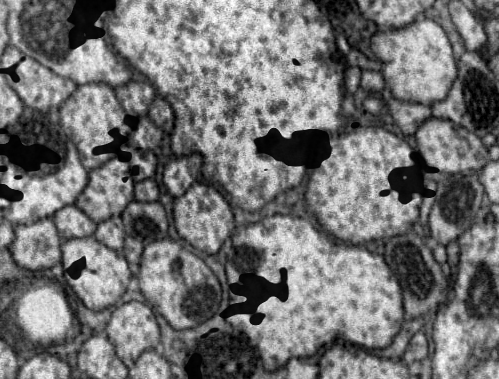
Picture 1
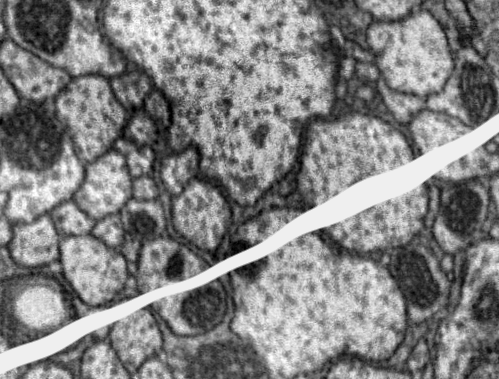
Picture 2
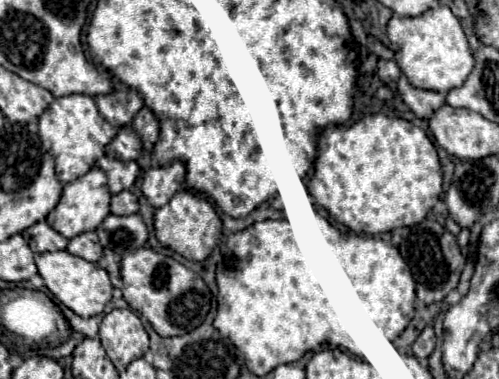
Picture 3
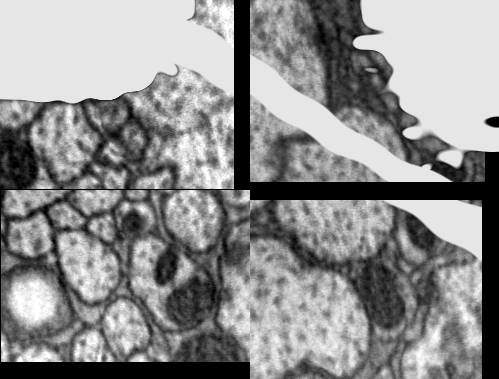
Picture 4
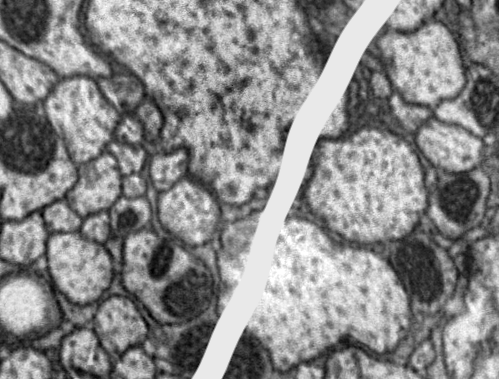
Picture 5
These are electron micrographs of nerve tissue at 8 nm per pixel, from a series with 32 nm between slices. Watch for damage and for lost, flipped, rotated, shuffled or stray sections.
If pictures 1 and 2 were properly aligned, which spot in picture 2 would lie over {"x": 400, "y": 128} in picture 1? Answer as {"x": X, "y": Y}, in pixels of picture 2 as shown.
{"x": 395, "y": 118}

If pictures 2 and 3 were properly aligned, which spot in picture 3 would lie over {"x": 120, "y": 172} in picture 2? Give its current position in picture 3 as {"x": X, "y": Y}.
{"x": 100, "y": 189}

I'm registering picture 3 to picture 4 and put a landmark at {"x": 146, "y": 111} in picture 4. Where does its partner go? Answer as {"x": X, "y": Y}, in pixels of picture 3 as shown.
{"x": 161, "y": 102}

